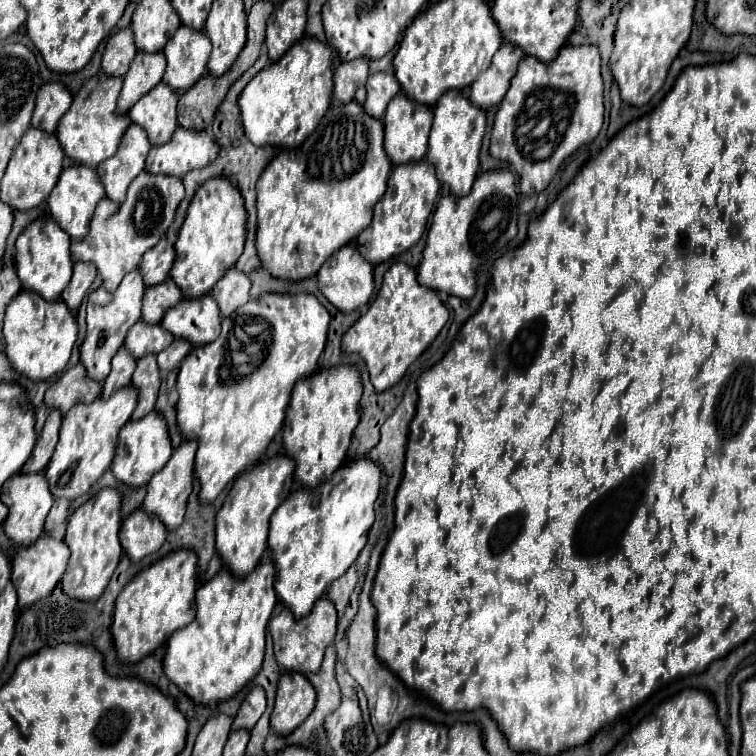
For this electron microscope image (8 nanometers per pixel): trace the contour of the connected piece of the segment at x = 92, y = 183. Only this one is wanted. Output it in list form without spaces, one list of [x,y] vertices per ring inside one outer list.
[[[72,165],[60,173],[60,179],[58,179],[56,187],[52,189],[52,195],[48,197],[52,219],[58,223],[58,227],[62,231],[66,231],[70,235],[70,239],[78,241],[88,233],[88,225],[90,225],[94,207],[102,197],[104,197],[104,185],[100,183],[96,169],[84,167],[84,165]]]

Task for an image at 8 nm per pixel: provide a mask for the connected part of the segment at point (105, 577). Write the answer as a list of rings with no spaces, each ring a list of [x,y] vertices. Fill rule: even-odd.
[[[102,489],[70,515],[64,541],[70,547],[72,555],[60,583],[68,597],[90,601],[90,599],[98,599],[106,589],[122,555],[120,539],[118,539],[118,531],[122,523],[120,507],[122,507],[122,493],[116,489]],[[78,571],[80,571],[80,579],[78,579]]]

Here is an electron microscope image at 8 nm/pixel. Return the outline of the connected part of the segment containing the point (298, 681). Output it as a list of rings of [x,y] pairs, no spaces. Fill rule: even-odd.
[[[294,671],[282,673],[276,691],[276,705],[270,717],[270,727],[278,735],[294,731],[314,709],[316,691],[312,683]]]

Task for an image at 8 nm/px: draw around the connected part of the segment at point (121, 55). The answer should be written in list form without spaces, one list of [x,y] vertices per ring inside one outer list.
[[[124,27],[120,31],[116,31],[104,49],[102,55],[102,71],[108,75],[126,75],[134,55],[136,55],[136,43],[134,43],[134,35],[130,27]]]

